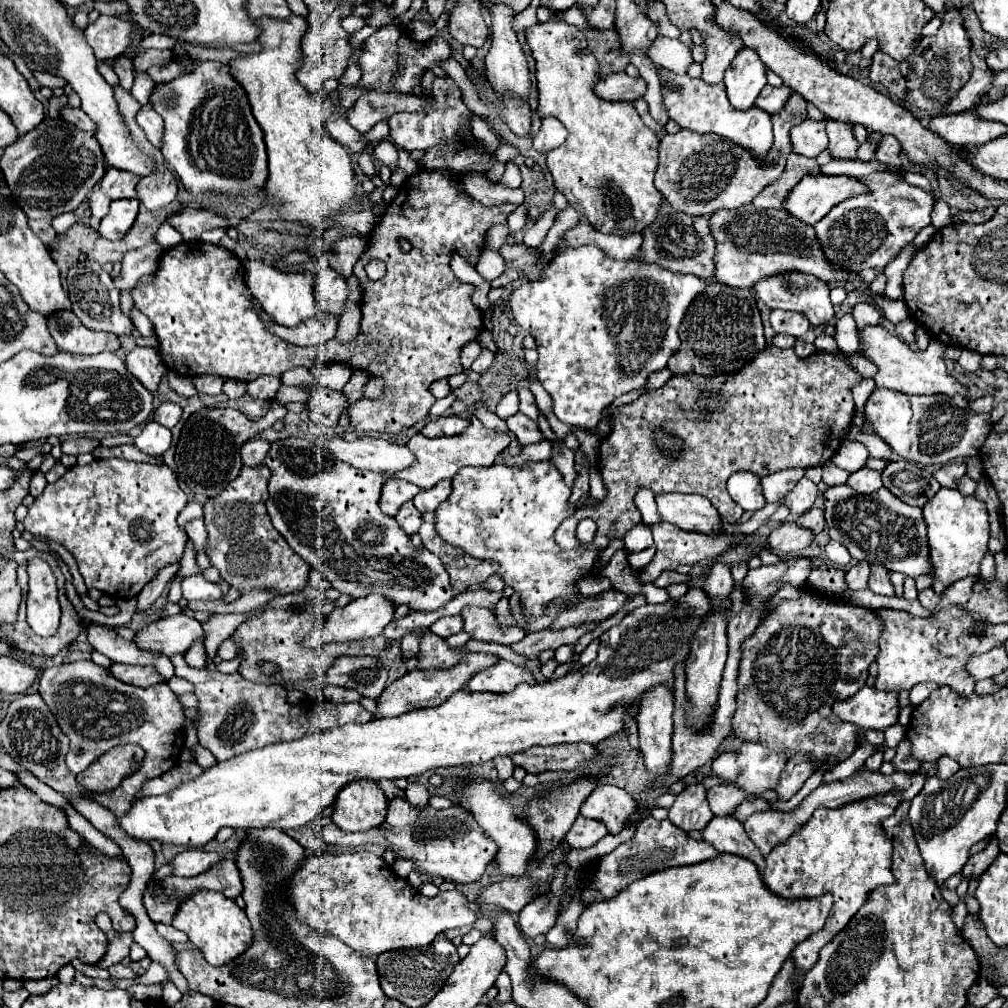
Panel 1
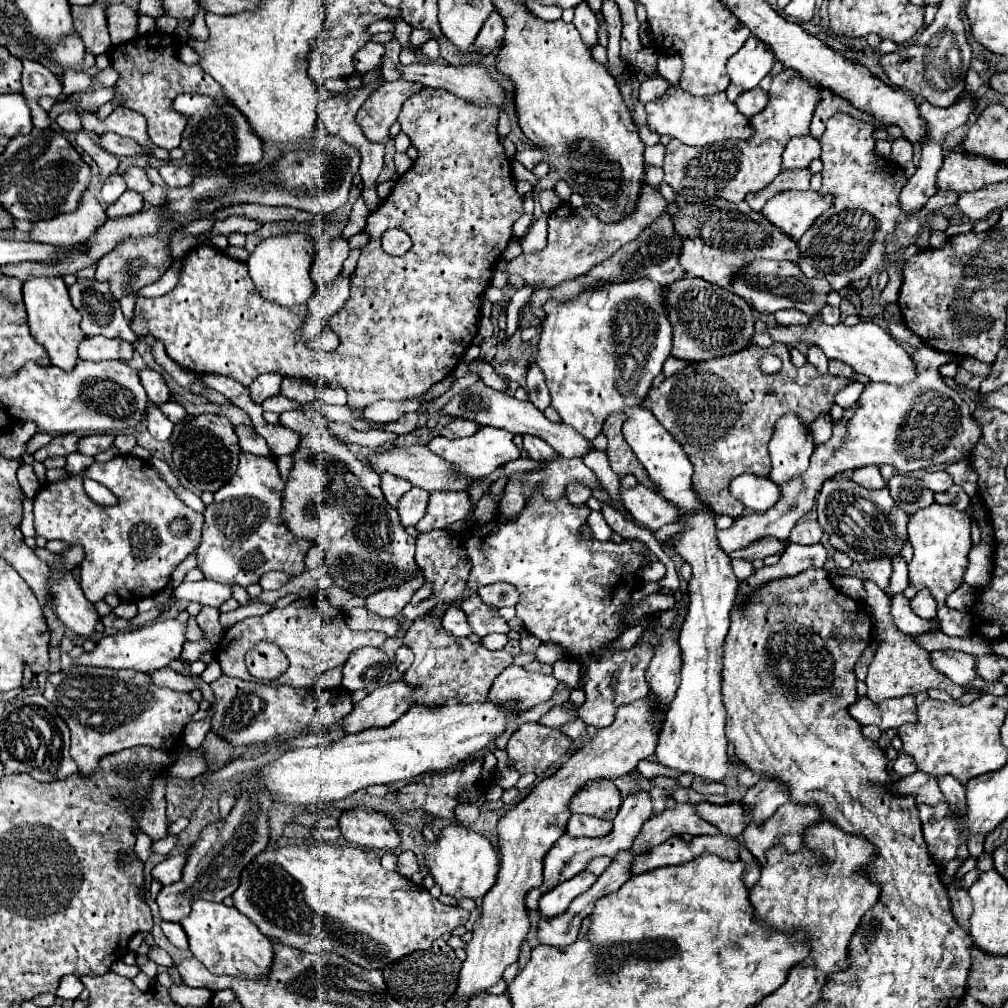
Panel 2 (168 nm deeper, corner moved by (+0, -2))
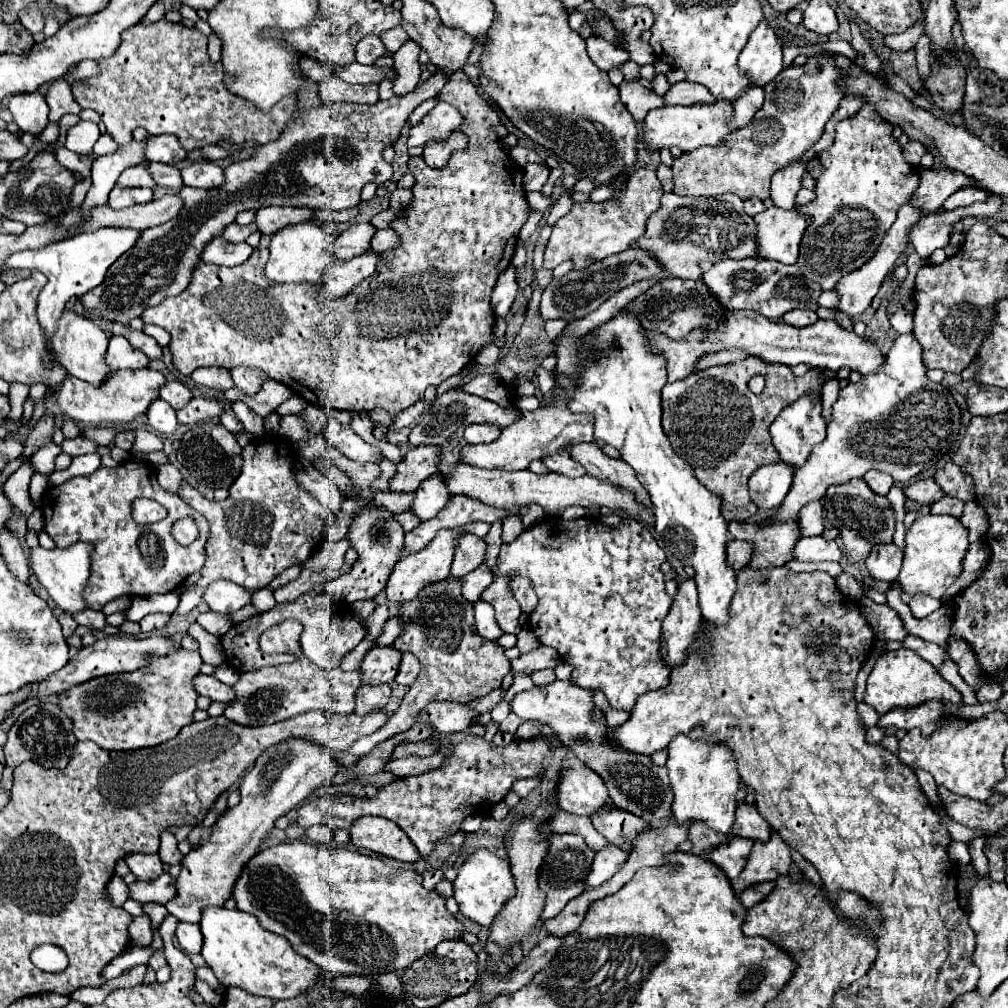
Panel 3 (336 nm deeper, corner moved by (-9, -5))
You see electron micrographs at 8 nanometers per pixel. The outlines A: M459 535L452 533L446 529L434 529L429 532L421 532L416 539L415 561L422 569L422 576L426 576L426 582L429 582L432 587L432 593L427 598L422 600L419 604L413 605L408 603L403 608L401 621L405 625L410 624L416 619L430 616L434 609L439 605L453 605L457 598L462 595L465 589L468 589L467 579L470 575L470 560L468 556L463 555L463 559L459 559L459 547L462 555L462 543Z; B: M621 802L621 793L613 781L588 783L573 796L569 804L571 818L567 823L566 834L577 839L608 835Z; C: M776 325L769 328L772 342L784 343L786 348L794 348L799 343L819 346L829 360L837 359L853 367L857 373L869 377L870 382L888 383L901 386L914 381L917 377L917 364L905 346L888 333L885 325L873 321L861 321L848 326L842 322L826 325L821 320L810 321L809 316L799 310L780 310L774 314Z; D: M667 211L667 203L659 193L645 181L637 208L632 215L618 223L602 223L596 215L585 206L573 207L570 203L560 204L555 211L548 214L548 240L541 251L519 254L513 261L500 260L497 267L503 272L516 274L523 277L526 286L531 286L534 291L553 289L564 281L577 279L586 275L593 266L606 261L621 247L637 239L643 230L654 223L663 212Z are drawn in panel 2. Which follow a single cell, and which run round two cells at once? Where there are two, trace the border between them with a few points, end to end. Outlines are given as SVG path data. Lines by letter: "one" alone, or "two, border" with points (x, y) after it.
A: one
B: two, border (571, 814), (588, 814), (611, 822)
C: two, border (810, 321), (804, 325), (776, 325)
D: one

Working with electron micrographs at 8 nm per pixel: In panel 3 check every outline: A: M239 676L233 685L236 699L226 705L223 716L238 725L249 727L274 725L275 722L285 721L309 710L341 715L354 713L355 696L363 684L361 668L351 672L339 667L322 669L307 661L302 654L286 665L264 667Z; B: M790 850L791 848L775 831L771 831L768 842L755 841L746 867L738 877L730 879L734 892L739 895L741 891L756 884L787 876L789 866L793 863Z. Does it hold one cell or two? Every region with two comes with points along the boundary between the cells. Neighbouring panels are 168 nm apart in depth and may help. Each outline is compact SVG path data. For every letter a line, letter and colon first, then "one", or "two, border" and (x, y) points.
A: one
B: one

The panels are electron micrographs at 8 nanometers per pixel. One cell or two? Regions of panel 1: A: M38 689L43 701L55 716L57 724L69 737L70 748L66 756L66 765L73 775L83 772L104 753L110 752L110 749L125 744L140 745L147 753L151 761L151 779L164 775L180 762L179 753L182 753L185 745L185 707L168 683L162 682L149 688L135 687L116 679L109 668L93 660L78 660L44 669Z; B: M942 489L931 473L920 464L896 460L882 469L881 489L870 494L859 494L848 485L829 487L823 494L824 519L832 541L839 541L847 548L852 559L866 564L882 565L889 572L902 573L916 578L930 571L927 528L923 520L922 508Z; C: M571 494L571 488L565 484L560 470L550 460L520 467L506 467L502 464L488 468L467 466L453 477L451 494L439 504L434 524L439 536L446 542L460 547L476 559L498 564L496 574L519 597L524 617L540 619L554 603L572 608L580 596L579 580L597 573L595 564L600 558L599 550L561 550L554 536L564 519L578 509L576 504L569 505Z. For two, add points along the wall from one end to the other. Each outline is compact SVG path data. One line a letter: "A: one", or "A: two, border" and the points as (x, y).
A: one
B: two, border (881, 486), (888, 488), (906, 504), (921, 508)
C: one

